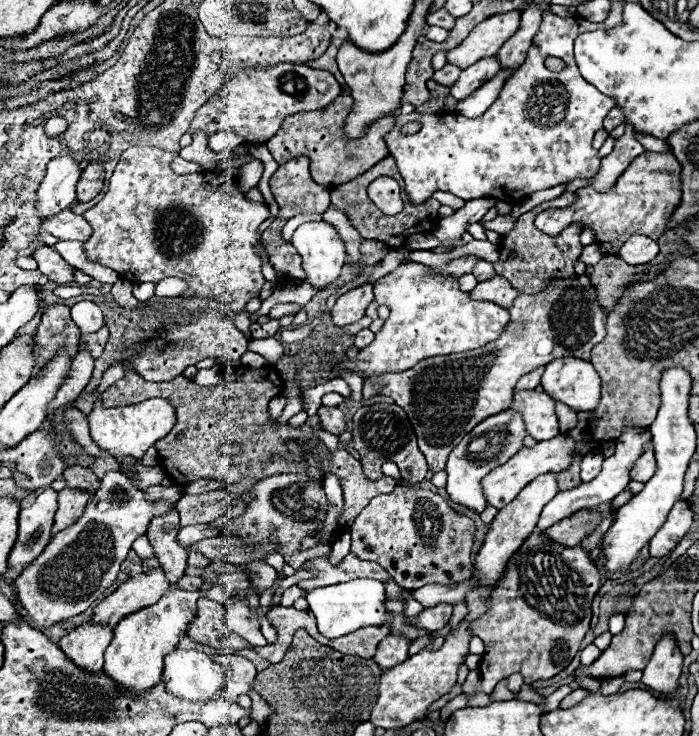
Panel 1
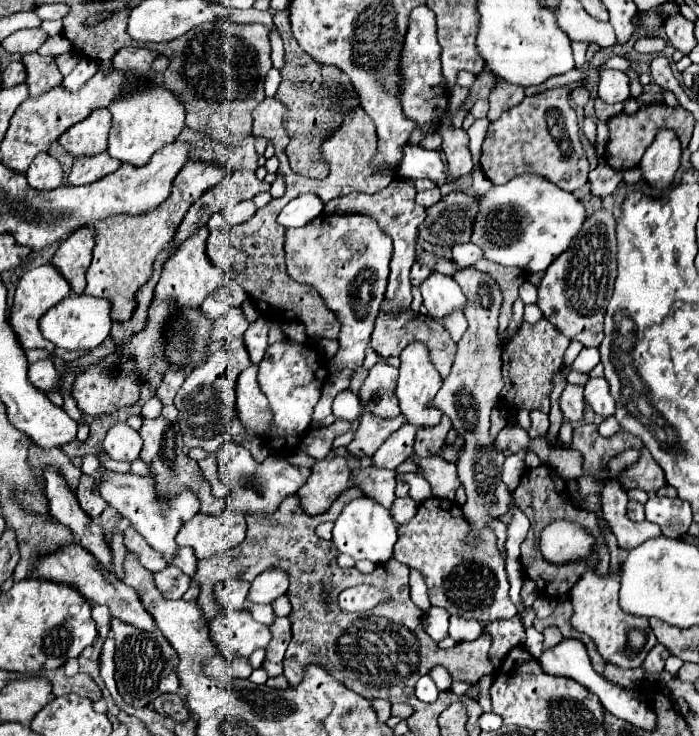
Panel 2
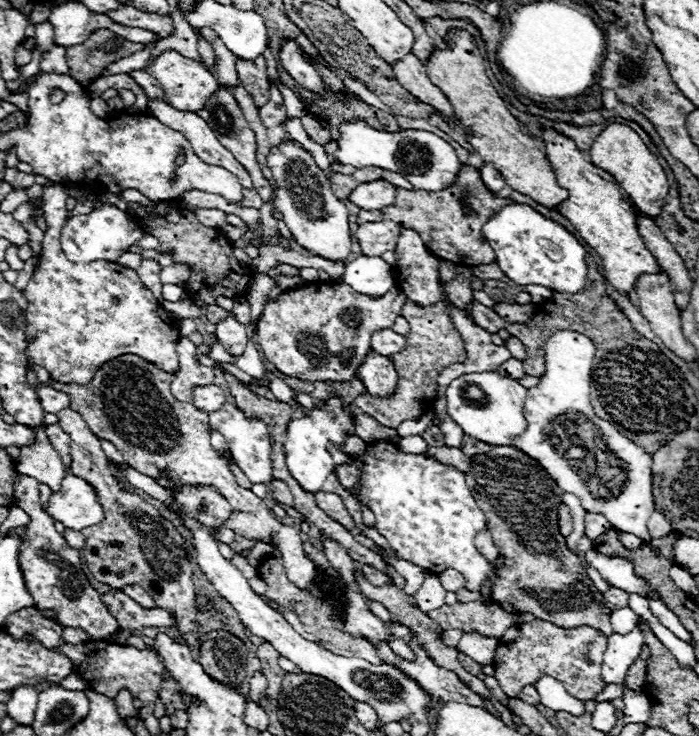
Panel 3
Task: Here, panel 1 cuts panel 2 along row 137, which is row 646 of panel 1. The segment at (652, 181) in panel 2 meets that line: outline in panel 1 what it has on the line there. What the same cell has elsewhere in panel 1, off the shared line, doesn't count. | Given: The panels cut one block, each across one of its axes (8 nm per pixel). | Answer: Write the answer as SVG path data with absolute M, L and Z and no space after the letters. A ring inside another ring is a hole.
M664 636L654 648L654 654L644 668L642 682L656 692L672 694L678 690L678 678L682 672L682 652L674 644L672 636Z

